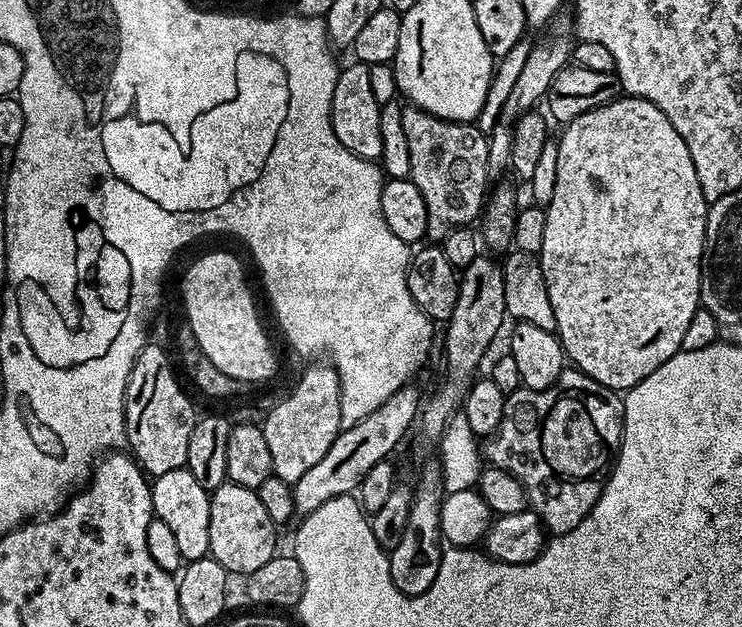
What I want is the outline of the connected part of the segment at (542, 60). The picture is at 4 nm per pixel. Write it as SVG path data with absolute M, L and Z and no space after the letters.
M556 32L553 36L548 36L545 40L537 39L530 50L529 58L526 59L526 66L522 69L522 74L518 77L518 82L511 88L506 104L502 106L499 118L497 118L491 135L488 136L488 175L492 178L503 177L503 172L509 171L512 163L512 151L514 150L514 130L516 123L527 112L533 111L537 107L536 103L543 101L547 97L550 86L554 78L572 59L572 49L574 40L571 35L563 36Z

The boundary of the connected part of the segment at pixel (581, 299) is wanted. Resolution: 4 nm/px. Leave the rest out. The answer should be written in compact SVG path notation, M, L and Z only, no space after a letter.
M621 95L619 100L594 110L586 110L578 118L563 125L564 132L558 139L558 182L554 182L554 198L546 206L546 238L542 238L542 250L539 252L542 274L546 278L546 290L550 290L550 306L554 306L556 319L555 333L564 347L565 357L572 360L579 371L585 372L594 382L613 390L627 390L634 387L642 378L654 374L662 362L680 351L682 337L690 318L694 318L700 303L700 263L704 260L704 231L710 202L702 194L690 150L682 142L682 134L674 130L670 118L658 110L658 106L649 100L637 96Z

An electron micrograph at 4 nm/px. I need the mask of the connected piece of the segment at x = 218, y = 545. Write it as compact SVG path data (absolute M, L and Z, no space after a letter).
M225 482L210 494L210 546L209 553L230 574L247 574L266 566L270 558L277 555L276 532L278 526L270 522L266 509L258 498L255 488Z

